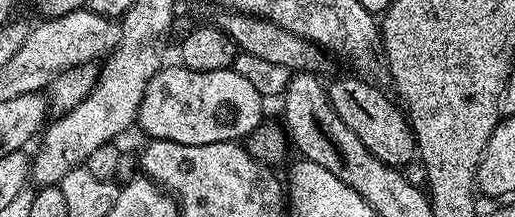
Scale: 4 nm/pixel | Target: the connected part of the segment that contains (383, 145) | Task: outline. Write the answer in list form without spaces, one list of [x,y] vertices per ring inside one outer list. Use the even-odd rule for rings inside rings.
[[[342,78],[327,85],[327,94],[333,110],[370,153],[388,166],[402,168],[416,156],[417,142],[409,119],[402,108],[378,88],[354,78]]]

